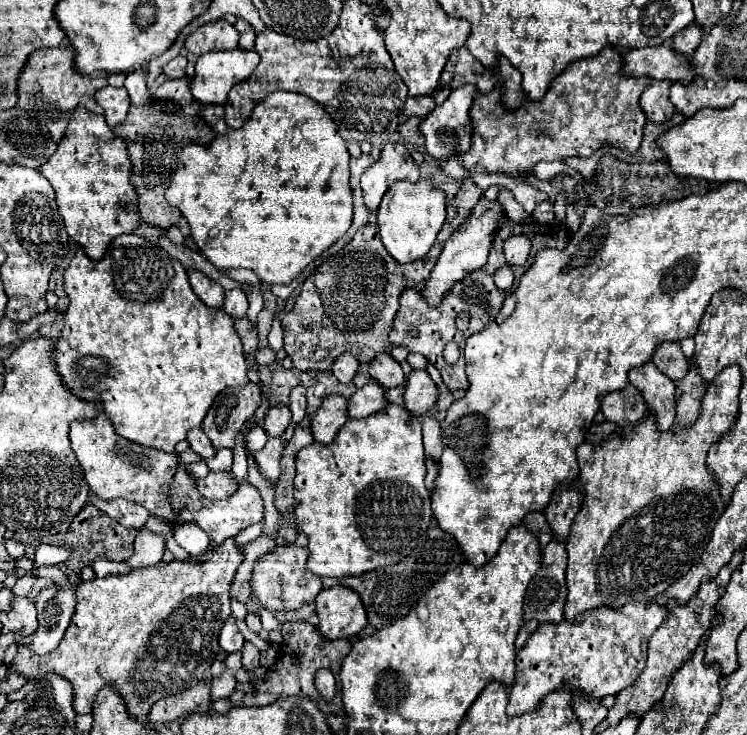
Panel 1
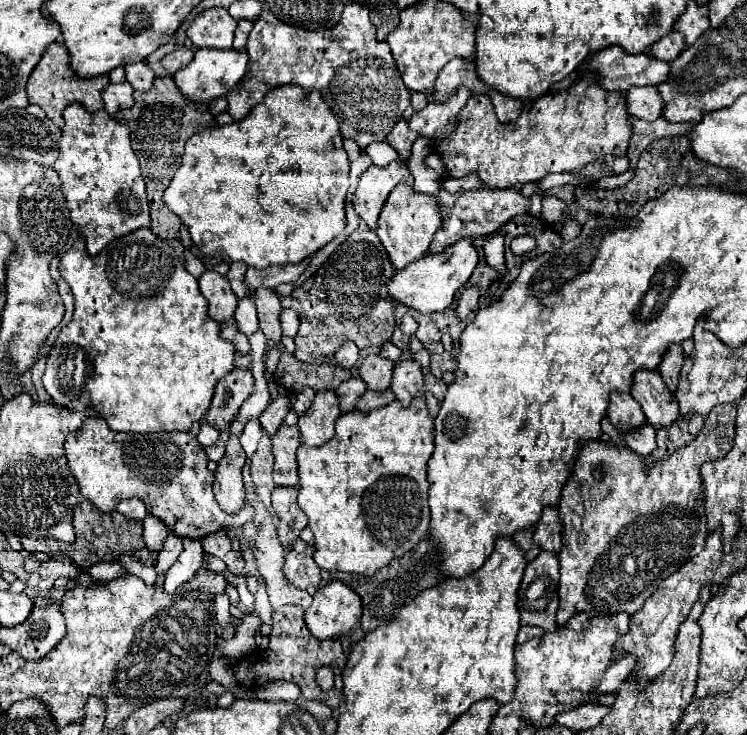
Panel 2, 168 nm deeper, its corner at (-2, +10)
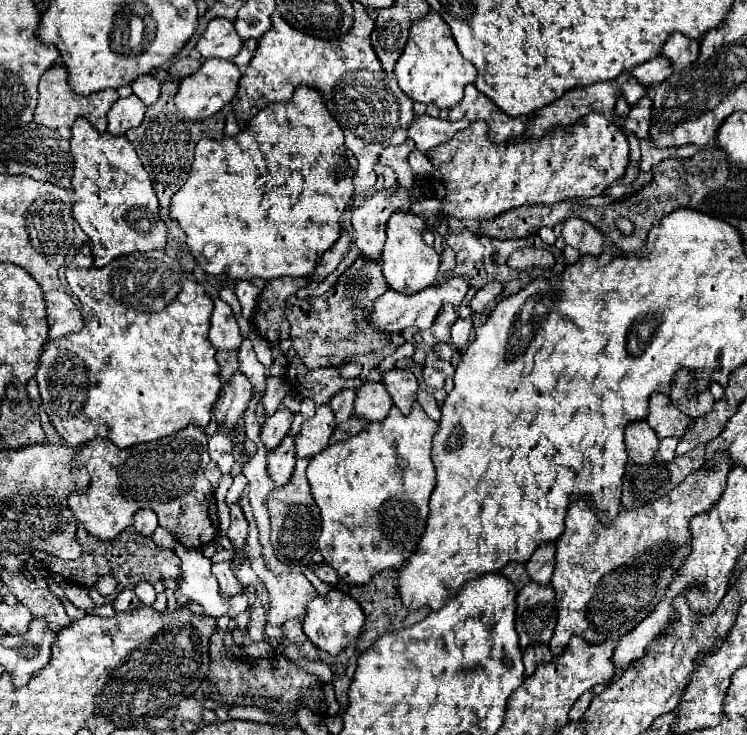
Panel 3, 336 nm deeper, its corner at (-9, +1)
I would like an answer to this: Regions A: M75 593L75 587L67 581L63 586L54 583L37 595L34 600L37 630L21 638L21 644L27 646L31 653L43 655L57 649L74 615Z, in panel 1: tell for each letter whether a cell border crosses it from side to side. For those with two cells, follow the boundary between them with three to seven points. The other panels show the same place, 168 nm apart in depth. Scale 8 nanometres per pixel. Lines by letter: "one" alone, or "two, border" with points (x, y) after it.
A: one

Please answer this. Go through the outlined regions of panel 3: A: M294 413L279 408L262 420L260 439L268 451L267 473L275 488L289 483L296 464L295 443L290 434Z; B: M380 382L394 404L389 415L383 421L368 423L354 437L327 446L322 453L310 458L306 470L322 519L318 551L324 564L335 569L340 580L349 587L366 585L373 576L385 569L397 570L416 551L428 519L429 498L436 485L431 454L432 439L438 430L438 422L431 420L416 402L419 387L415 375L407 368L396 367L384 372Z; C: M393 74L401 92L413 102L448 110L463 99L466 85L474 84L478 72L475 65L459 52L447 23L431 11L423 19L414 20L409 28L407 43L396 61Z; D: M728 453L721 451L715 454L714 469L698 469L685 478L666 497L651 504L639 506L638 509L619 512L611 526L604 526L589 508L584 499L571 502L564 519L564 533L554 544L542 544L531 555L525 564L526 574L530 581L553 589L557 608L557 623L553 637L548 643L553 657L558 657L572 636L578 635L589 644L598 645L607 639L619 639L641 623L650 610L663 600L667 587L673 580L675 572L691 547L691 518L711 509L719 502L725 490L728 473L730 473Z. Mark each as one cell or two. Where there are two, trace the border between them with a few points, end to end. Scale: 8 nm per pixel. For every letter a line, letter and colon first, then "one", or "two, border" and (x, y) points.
A: two, border (290, 435), (287, 434), (273, 449), (268, 451)
B: two, border (416, 402), (407, 413), (403, 413), (394, 407)
C: one
D: two, border (554, 543), (554, 566), (550, 583)

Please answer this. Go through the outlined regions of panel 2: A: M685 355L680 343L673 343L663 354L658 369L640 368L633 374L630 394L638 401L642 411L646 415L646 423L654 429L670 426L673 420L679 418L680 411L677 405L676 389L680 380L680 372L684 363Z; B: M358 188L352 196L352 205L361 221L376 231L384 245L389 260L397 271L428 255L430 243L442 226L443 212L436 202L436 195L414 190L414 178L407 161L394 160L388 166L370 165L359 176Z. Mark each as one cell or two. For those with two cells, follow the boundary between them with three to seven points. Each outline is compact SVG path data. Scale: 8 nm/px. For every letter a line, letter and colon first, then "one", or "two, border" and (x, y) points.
A: two, border (657, 369), (667, 388), (674, 393)
B: two, border (412, 185), (399, 182), (389, 192), (379, 211), (375, 229)

